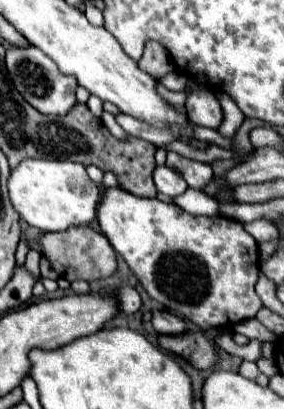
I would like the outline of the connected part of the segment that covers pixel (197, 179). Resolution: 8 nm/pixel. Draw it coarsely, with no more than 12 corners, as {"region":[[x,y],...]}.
{"region":[[167,153],[167,165],[193,189],[213,177],[211,165]]}

